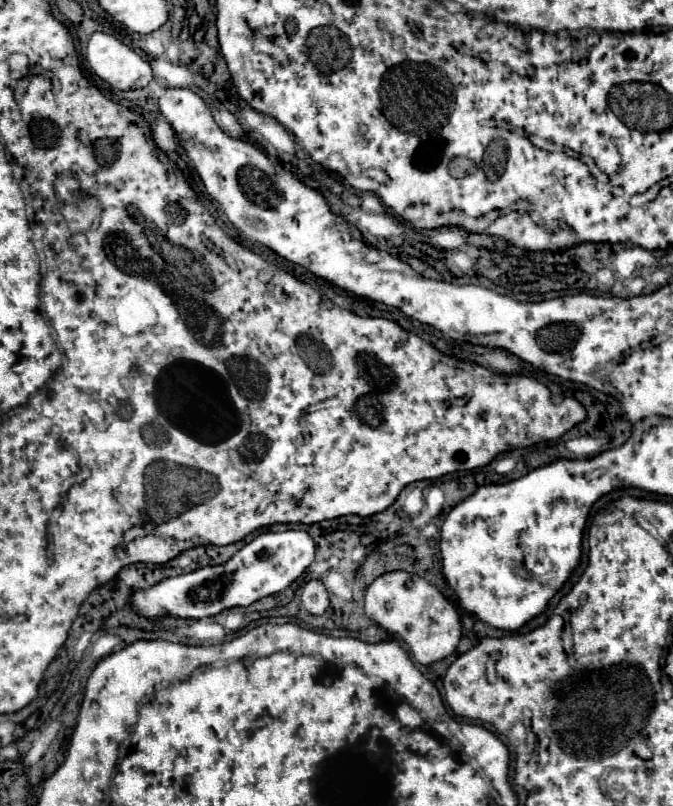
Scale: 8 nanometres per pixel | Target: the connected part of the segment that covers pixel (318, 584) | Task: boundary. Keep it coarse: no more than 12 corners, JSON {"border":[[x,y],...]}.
{"border":[[312,579],[302,589],[302,605],[312,615],[328,609],[328,591]]}

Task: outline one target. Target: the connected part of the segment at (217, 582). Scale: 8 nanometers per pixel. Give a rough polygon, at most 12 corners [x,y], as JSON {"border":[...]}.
{"border":[[302,529],[264,531],[216,567],[132,593],[148,619],[204,619],[286,589],[314,561]]}

